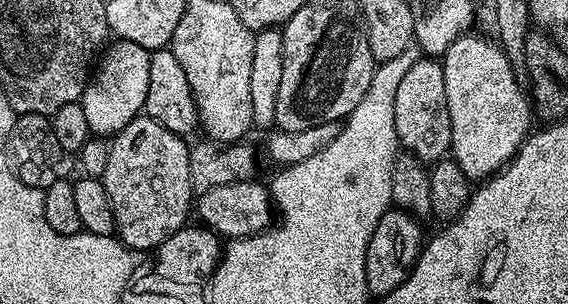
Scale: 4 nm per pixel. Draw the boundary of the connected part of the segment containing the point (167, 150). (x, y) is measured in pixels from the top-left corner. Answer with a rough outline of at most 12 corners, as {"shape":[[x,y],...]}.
{"shape":[[145,114],[100,179],[117,239],[157,250],[192,212],[191,145]]}

